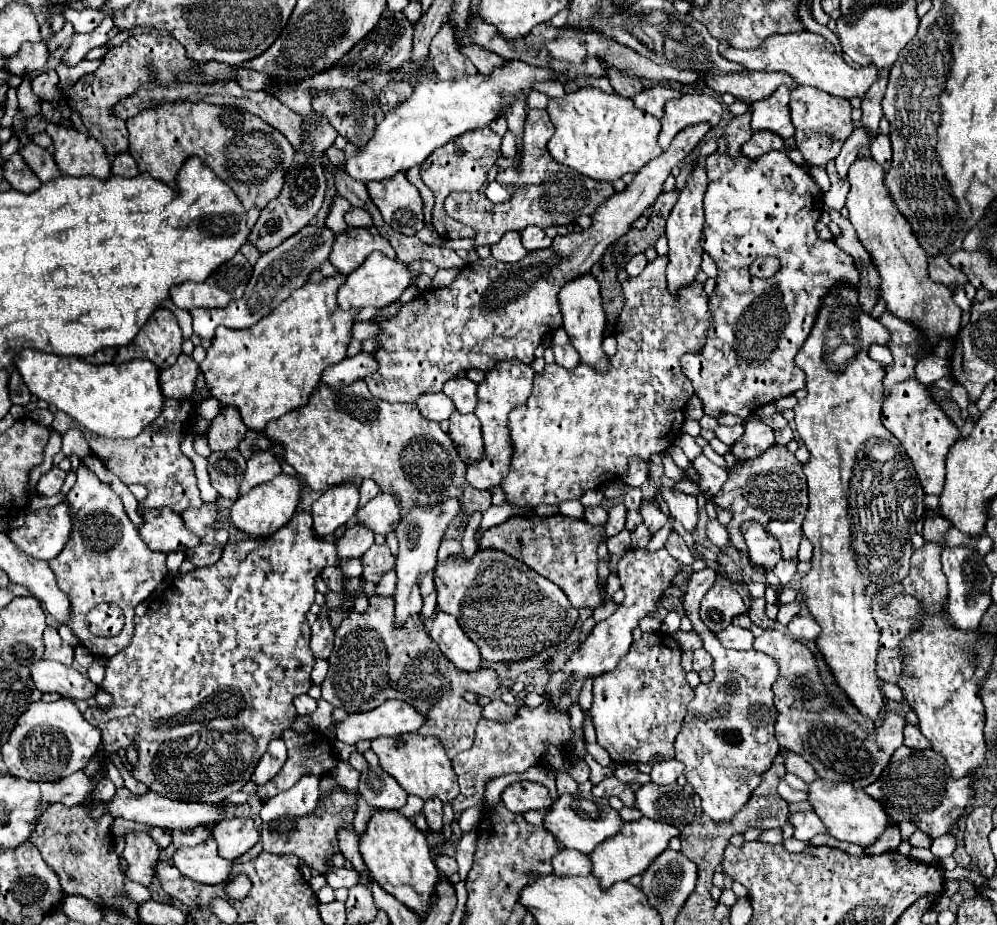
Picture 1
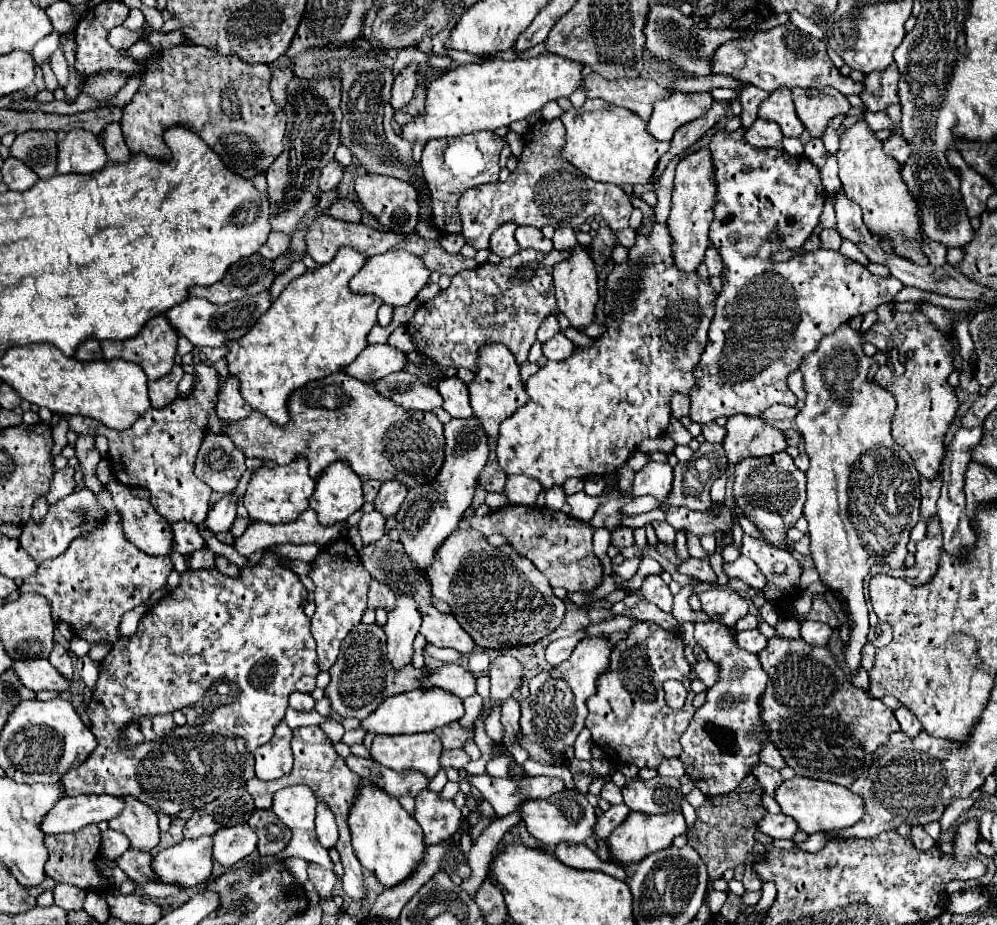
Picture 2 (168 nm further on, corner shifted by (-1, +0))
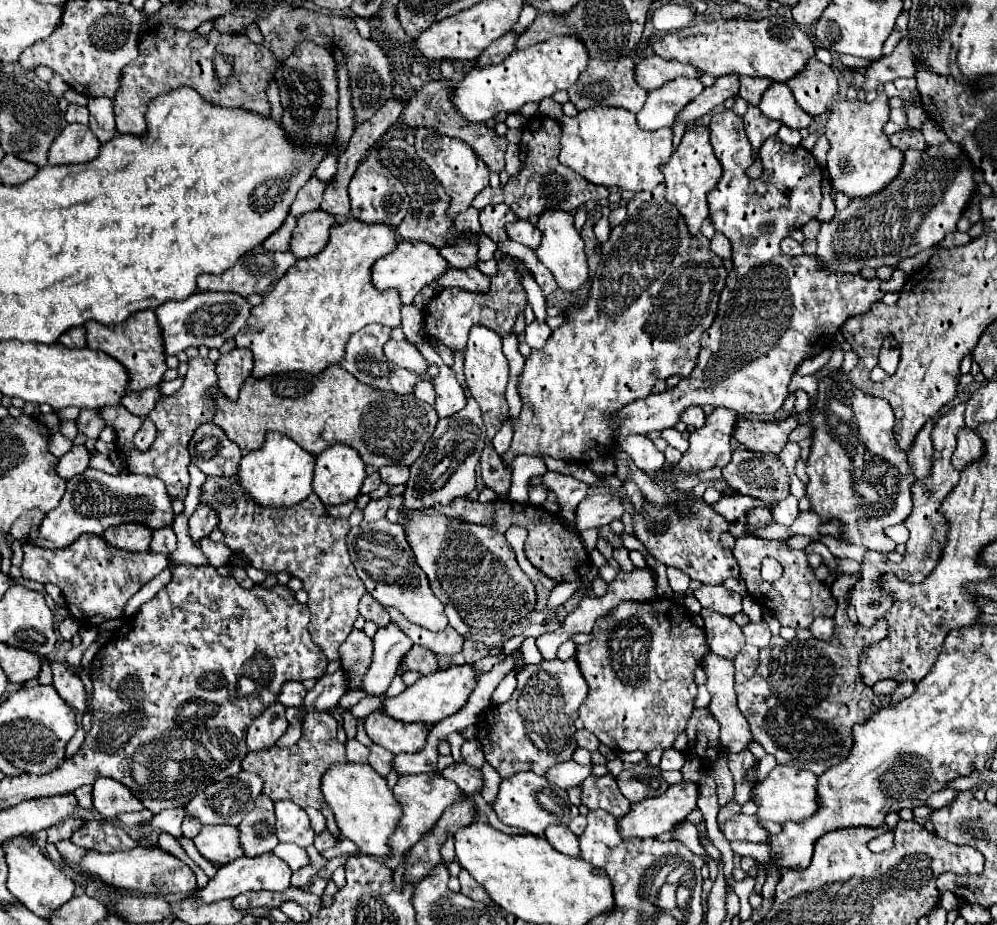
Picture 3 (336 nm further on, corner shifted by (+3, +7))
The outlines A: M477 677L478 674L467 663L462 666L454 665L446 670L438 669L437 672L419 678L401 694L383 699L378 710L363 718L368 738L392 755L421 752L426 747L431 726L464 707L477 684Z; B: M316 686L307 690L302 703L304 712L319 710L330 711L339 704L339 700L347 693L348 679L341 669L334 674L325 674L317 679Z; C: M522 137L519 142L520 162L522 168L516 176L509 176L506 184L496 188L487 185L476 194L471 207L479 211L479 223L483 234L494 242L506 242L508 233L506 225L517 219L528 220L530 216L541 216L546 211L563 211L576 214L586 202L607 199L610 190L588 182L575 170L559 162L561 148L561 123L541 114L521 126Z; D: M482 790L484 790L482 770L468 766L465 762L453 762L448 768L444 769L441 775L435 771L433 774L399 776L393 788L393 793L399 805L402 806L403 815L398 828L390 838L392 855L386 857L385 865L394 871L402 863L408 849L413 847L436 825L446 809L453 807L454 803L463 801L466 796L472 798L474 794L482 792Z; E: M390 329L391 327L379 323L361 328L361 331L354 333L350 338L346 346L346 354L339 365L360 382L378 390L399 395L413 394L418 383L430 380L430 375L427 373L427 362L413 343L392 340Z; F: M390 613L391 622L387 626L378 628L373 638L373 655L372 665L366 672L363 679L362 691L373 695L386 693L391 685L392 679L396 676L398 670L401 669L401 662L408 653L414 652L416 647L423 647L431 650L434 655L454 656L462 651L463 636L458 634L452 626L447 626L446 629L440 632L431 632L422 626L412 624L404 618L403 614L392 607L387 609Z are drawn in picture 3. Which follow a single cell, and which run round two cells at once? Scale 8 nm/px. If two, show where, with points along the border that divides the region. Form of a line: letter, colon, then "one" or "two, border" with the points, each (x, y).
A: two, border (378, 709), (399, 721), (421, 721), (430, 726)
B: one
C: two, border (479, 211), (489, 204), (500, 202), (509, 206), (517, 218)
D: two, border (441, 775), (453, 781), (466, 795)
E: two, border (391, 339), (382, 347), (382, 352), (388, 359), (408, 370), (426, 373)
F: two, border (391, 621), (397, 623), (416, 646)

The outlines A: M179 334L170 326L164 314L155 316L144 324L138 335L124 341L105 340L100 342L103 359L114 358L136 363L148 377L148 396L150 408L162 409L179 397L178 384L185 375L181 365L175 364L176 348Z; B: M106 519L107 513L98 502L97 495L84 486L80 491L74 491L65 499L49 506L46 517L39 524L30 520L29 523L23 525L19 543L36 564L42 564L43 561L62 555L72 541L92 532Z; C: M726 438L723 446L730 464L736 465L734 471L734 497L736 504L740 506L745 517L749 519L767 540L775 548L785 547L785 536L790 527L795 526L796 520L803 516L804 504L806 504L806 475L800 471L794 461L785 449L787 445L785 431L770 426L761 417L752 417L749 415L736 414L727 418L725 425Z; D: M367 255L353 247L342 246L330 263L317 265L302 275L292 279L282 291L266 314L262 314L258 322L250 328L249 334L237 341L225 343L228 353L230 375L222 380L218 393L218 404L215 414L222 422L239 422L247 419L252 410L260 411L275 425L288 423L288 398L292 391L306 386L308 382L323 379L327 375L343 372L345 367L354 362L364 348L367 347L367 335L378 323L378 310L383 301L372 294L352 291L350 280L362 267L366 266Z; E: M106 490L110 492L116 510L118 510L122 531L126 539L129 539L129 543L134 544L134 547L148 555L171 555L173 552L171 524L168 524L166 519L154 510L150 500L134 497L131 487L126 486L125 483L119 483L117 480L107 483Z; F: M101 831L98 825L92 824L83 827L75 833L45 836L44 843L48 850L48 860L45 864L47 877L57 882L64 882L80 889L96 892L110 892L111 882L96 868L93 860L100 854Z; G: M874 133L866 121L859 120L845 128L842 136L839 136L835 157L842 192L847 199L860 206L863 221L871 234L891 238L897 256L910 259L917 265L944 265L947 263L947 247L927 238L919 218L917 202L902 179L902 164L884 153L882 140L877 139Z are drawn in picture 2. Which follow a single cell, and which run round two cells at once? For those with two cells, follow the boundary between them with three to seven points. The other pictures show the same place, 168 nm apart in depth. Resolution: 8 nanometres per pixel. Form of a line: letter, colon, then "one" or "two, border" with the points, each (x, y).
A: two, border (175, 364), (165, 375), (148, 380)
B: one
C: two, border (784, 450), (768, 456), (747, 457), (735, 464)
D: two, border (230, 375), (232, 374), (238, 379), (241, 397), (253, 409)
E: one
F: one
G: two, border (920, 221), (918, 249), (929, 263)

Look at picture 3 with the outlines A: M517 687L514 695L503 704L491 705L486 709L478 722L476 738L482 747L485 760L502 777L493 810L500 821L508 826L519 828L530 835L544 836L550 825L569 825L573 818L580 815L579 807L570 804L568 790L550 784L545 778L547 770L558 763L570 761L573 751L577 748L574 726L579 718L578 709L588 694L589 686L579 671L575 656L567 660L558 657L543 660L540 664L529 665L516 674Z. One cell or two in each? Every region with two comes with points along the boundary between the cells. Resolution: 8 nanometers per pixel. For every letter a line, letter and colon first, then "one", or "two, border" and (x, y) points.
A: two, border (544, 776), (528, 770), (518, 771), (502, 779)

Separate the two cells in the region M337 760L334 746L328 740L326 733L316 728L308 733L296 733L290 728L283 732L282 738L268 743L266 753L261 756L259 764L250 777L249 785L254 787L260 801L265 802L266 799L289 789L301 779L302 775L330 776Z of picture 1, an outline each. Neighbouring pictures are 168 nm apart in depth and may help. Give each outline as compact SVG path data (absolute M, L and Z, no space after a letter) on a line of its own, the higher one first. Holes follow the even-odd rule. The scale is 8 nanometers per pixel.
M290 728L283 732L282 738L287 746L287 761L283 764L283 768L279 771L279 774L275 775L271 781L267 781L265 785L254 787L256 796L262 802L289 789L295 782L301 779L302 775L330 776L332 770L335 768L335 764L337 764L338 759L335 757L334 746L328 740L327 734L318 731L316 728L308 731L308 733L296 733Z
M283 738L270 741L266 753L261 756L259 764L250 777L249 785L256 787L271 781L275 775L279 774L287 759L288 751Z

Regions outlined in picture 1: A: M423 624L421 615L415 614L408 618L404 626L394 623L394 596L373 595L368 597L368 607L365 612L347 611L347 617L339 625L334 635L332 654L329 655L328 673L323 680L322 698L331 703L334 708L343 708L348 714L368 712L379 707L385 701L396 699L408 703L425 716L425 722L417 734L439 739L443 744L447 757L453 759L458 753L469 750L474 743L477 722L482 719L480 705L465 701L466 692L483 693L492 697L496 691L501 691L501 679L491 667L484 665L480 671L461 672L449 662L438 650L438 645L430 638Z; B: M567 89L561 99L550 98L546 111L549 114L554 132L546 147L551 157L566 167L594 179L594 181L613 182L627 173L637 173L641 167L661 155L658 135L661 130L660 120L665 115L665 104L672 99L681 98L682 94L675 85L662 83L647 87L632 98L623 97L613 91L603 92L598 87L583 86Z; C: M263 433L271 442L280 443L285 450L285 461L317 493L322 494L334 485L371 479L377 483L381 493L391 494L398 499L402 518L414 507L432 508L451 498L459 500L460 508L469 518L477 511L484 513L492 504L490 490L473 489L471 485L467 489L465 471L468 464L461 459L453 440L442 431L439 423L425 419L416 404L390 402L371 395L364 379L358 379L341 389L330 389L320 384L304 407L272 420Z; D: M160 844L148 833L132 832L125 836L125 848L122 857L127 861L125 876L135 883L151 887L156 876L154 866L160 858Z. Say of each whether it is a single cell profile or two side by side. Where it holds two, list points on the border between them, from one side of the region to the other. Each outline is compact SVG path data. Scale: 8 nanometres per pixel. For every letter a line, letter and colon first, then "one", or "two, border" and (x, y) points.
A: one
B: two, border (632, 98), (632, 101), (637, 106), (659, 120)
C: one
D: one

